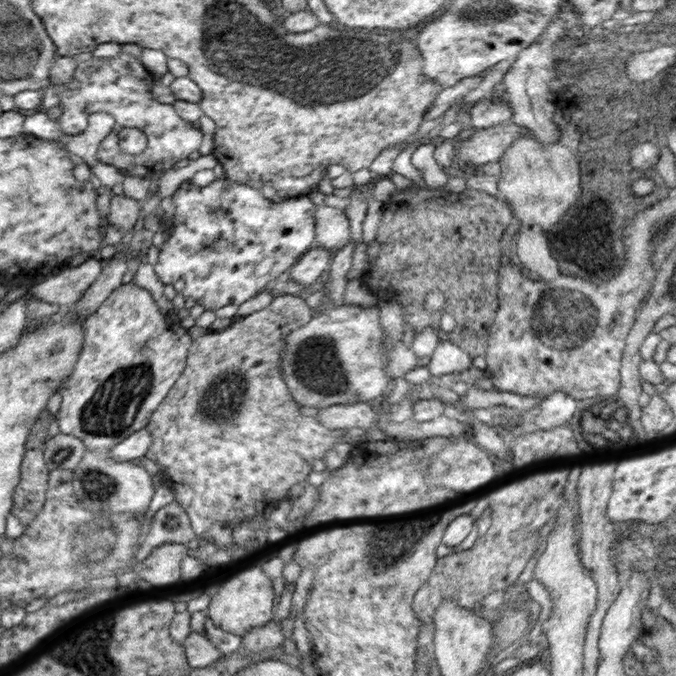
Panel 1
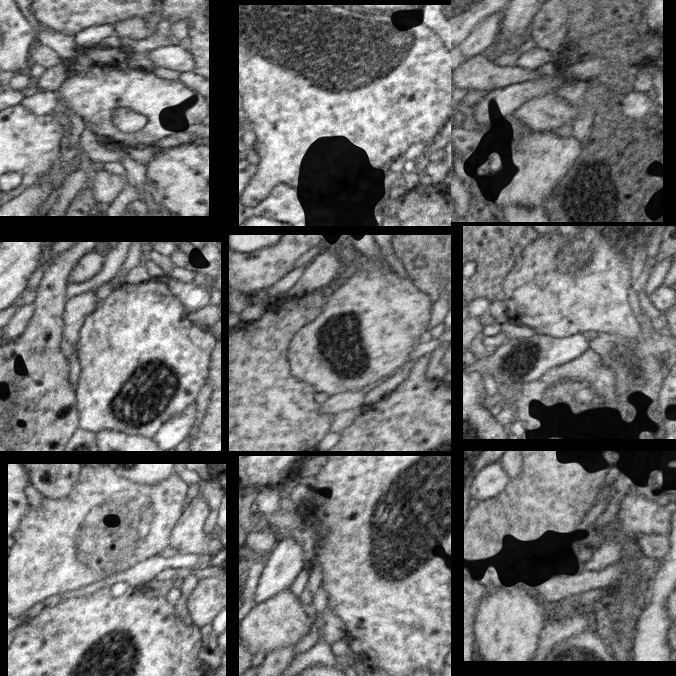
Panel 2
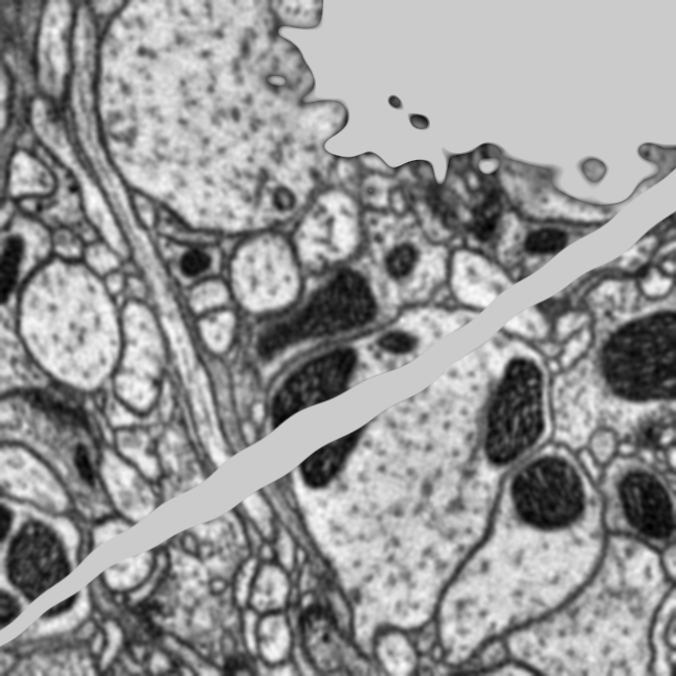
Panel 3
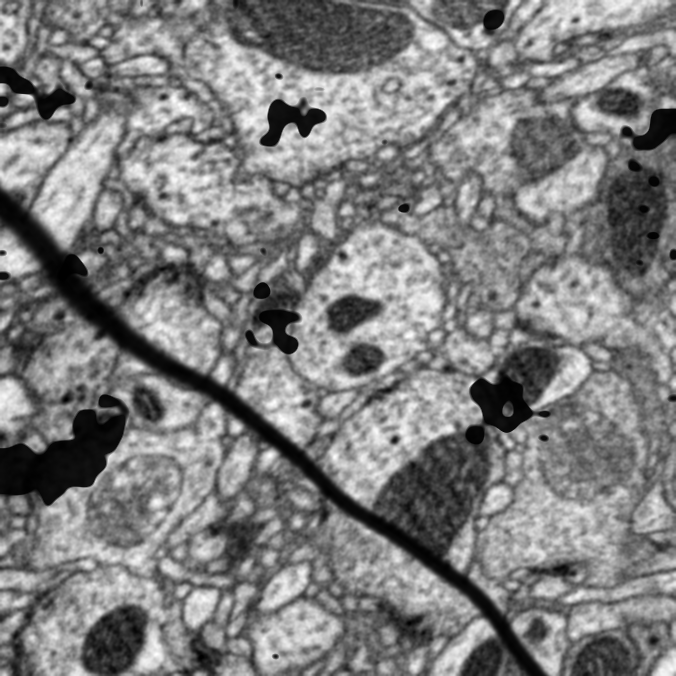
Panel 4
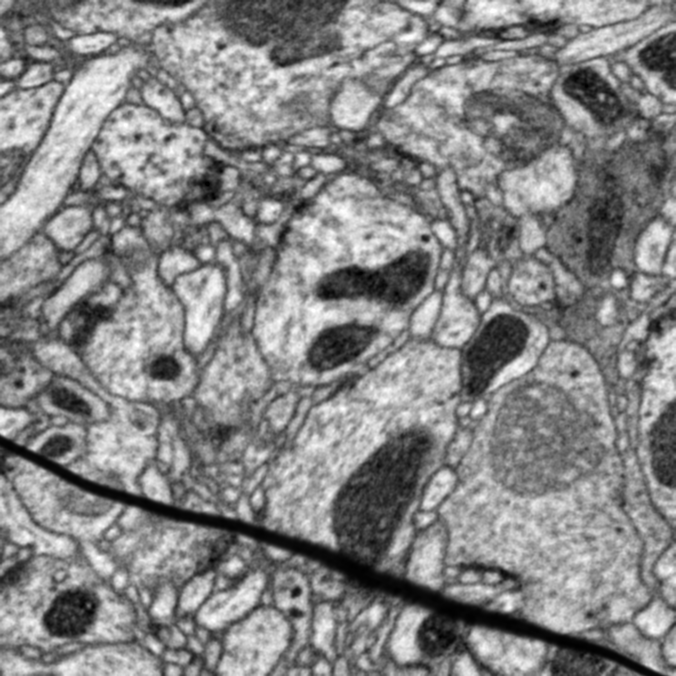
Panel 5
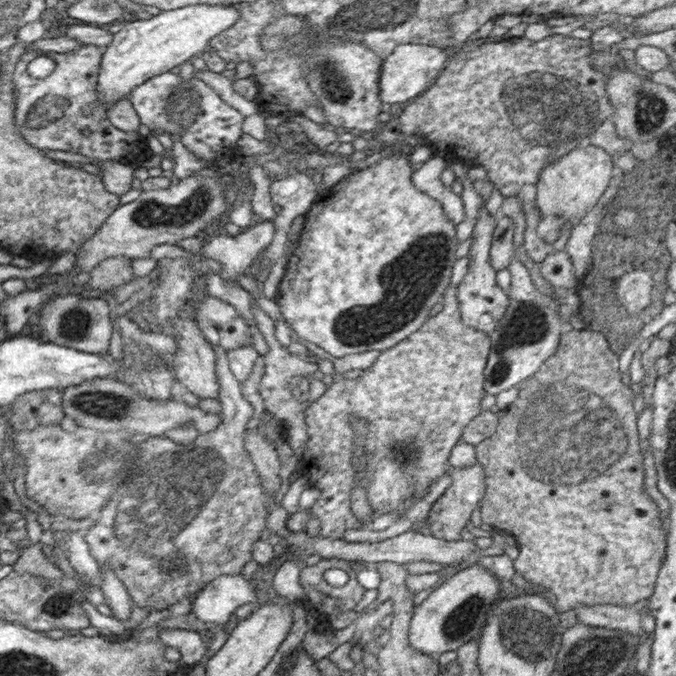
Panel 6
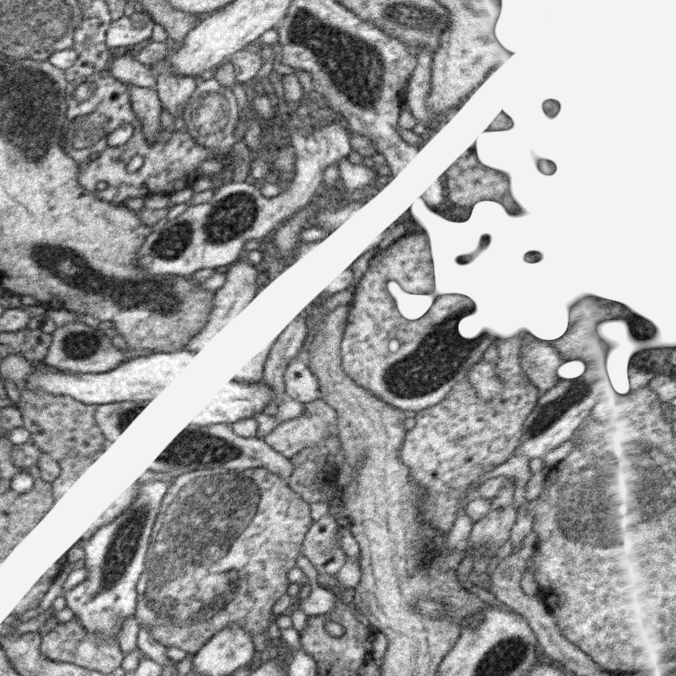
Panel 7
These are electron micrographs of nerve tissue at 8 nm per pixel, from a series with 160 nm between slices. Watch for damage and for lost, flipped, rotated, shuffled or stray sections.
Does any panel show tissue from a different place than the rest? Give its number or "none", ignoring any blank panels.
3

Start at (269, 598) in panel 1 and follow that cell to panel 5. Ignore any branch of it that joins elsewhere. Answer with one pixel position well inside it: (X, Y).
(250, 650)

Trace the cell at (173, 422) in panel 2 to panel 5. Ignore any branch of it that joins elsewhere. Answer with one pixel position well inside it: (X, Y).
(203, 294)

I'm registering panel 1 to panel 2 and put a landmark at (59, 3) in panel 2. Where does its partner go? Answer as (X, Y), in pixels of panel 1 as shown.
(75, 21)

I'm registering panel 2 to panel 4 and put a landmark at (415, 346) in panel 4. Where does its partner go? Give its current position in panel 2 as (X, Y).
(411, 356)

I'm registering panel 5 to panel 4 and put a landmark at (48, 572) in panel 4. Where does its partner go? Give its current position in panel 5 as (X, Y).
(17, 541)

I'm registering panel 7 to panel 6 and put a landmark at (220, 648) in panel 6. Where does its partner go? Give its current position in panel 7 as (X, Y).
(245, 673)

